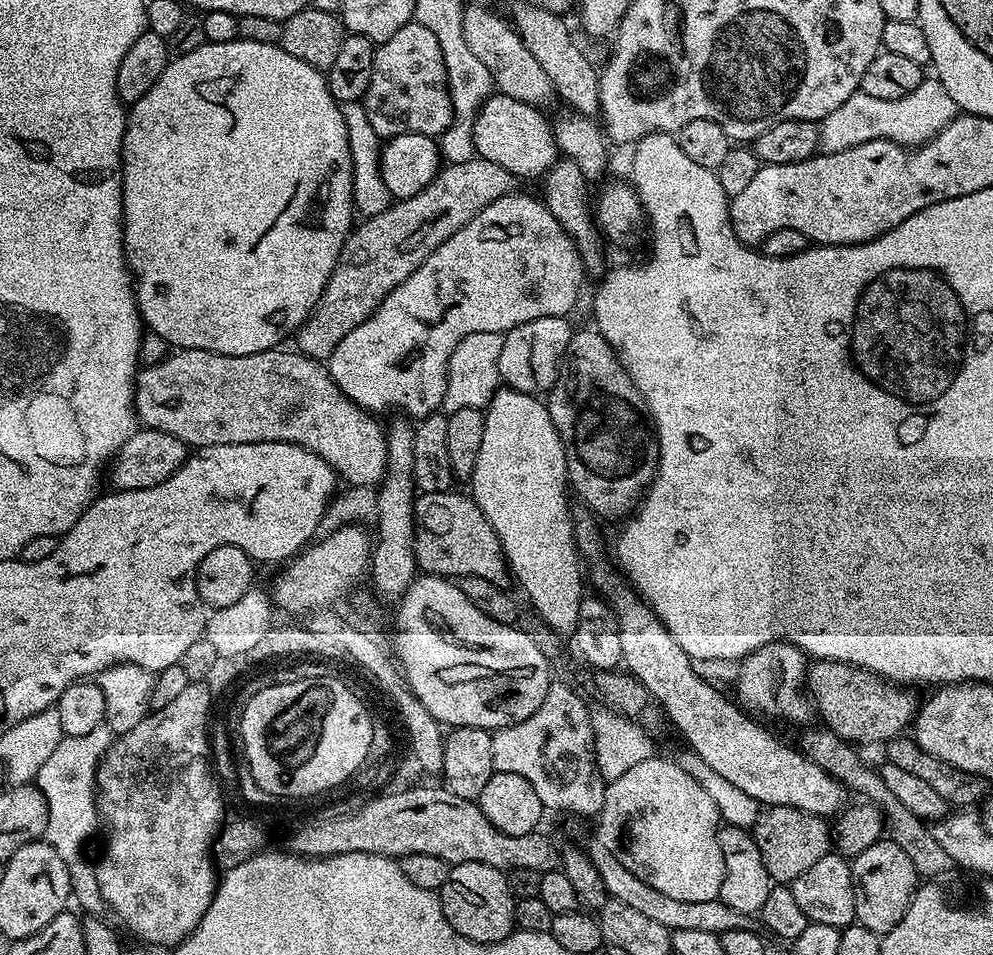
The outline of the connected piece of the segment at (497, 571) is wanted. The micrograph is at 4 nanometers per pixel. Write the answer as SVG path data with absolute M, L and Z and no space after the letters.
M457 490L446 492L420 492L416 498L416 533L414 554L421 573L445 578L477 575L499 586L510 580L508 561L500 545L494 526L482 514L471 495Z

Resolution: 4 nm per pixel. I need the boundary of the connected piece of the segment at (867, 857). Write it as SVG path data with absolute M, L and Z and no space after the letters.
M881 838L874 846L869 846L863 854L851 857L852 881L854 882L854 902L856 903L855 923L866 926L883 938L898 922L912 901L918 887L918 865L910 862L910 857L894 841Z

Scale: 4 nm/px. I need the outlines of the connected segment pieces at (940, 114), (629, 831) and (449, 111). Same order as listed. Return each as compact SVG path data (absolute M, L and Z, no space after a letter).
M926 78L906 98L870 98L865 92L855 92L838 110L824 117L818 124L818 144L824 152L846 150L871 140L893 140L895 144L919 146L933 140L958 115L950 90L935 78Z
M653 754L620 778L607 782L598 823L595 835L600 844L606 846L630 874L642 878L646 886L654 886L654 890L669 898L682 898L682 902L710 902L719 897L724 877L722 850L716 837L722 827L720 811L683 763L676 761L675 764L664 756Z
M418 23L407 24L386 42L382 42L374 54L374 70L370 70L370 86L362 101L370 126L382 138L398 134L426 134L439 138L454 118L454 106L450 102L446 62L442 58L442 46L431 30Z

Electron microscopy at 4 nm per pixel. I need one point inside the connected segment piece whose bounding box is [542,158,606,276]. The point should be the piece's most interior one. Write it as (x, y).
(566, 194)

